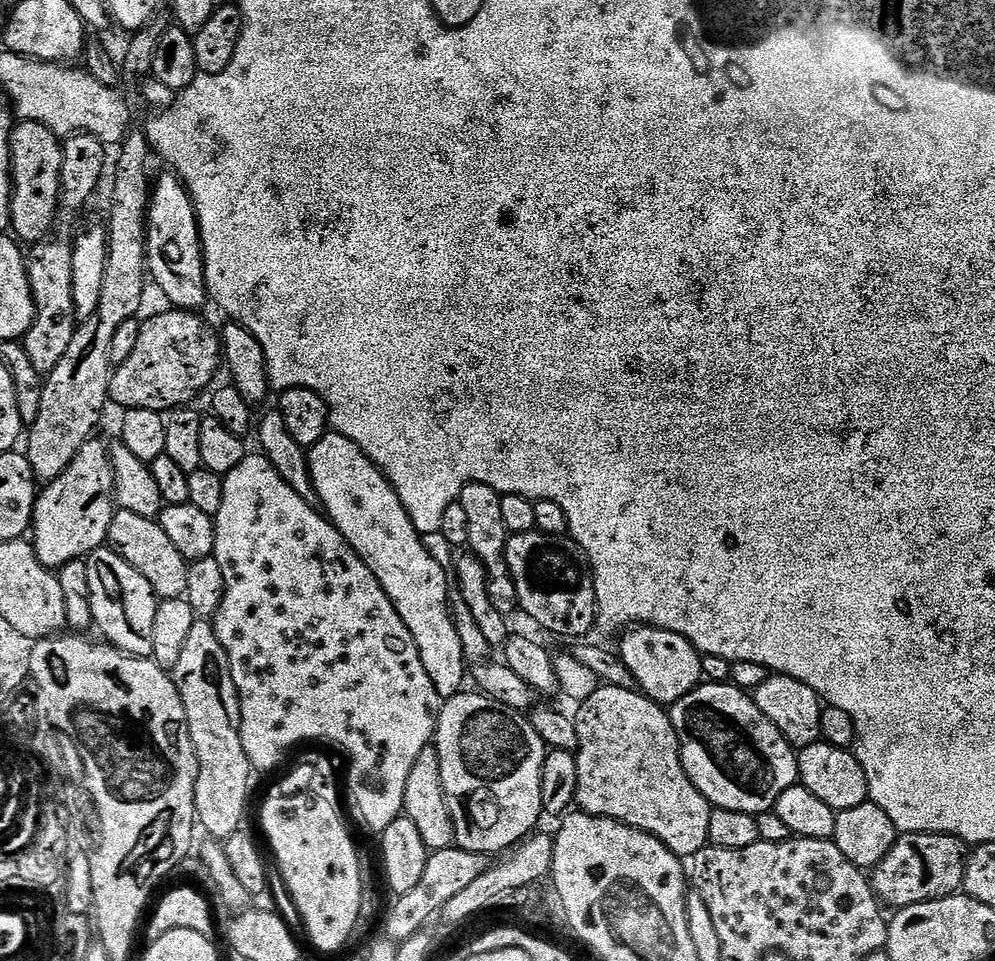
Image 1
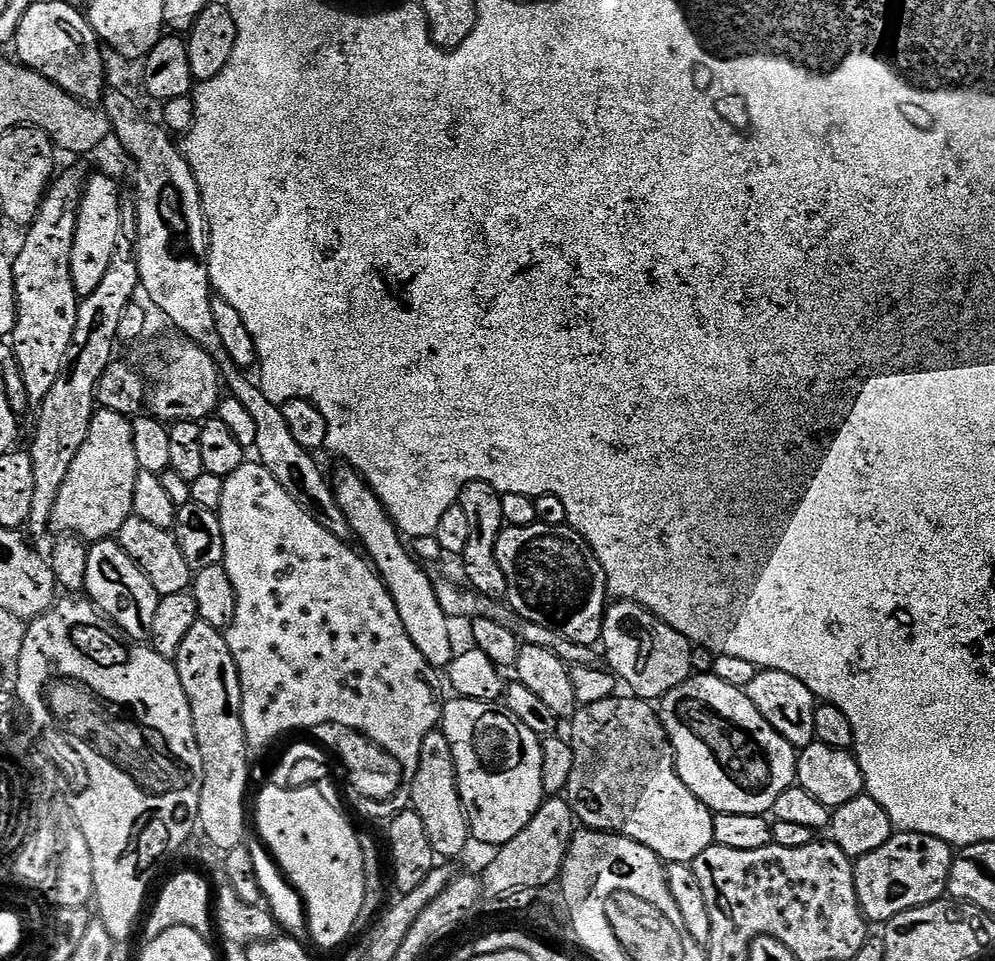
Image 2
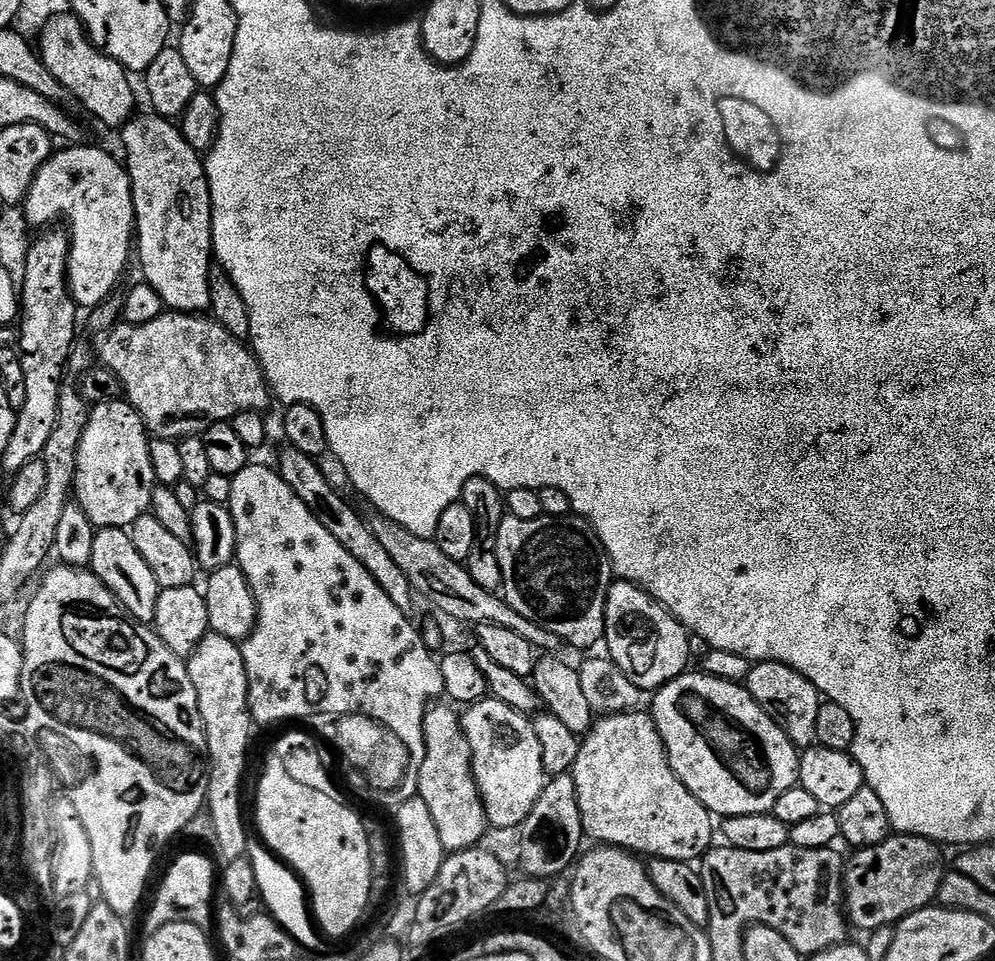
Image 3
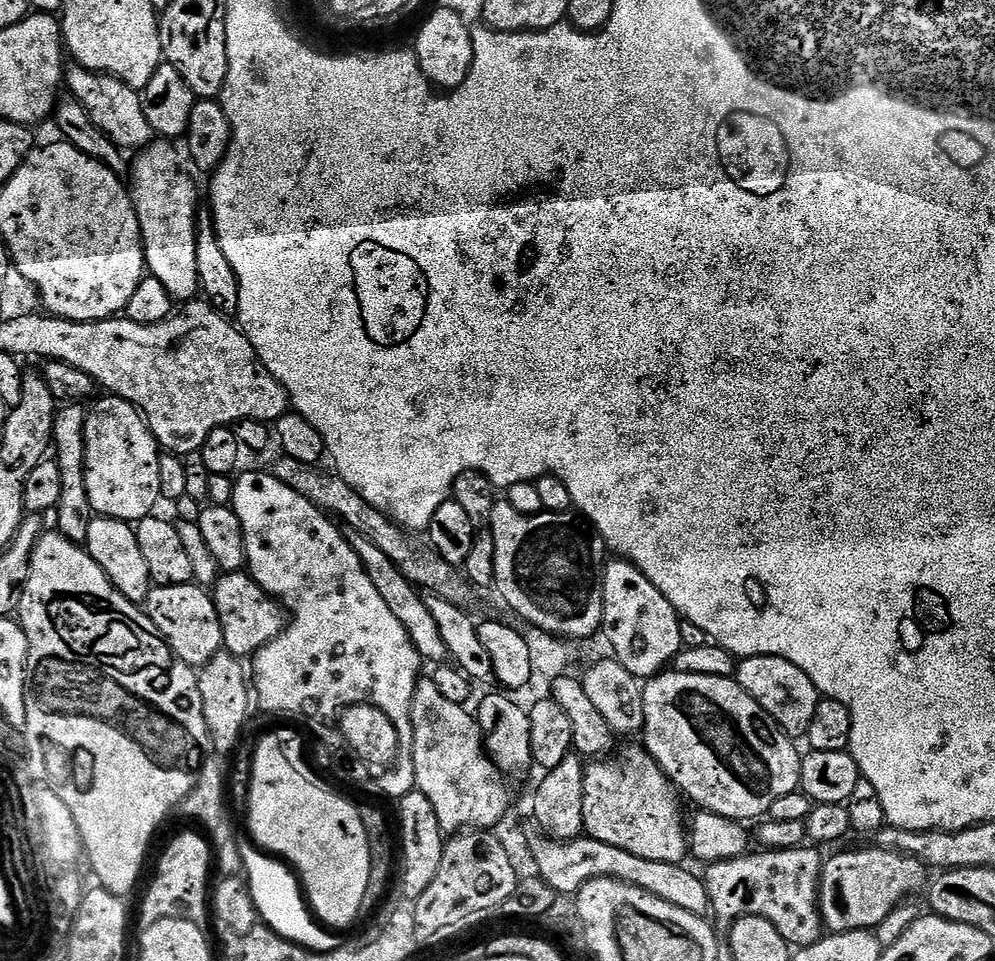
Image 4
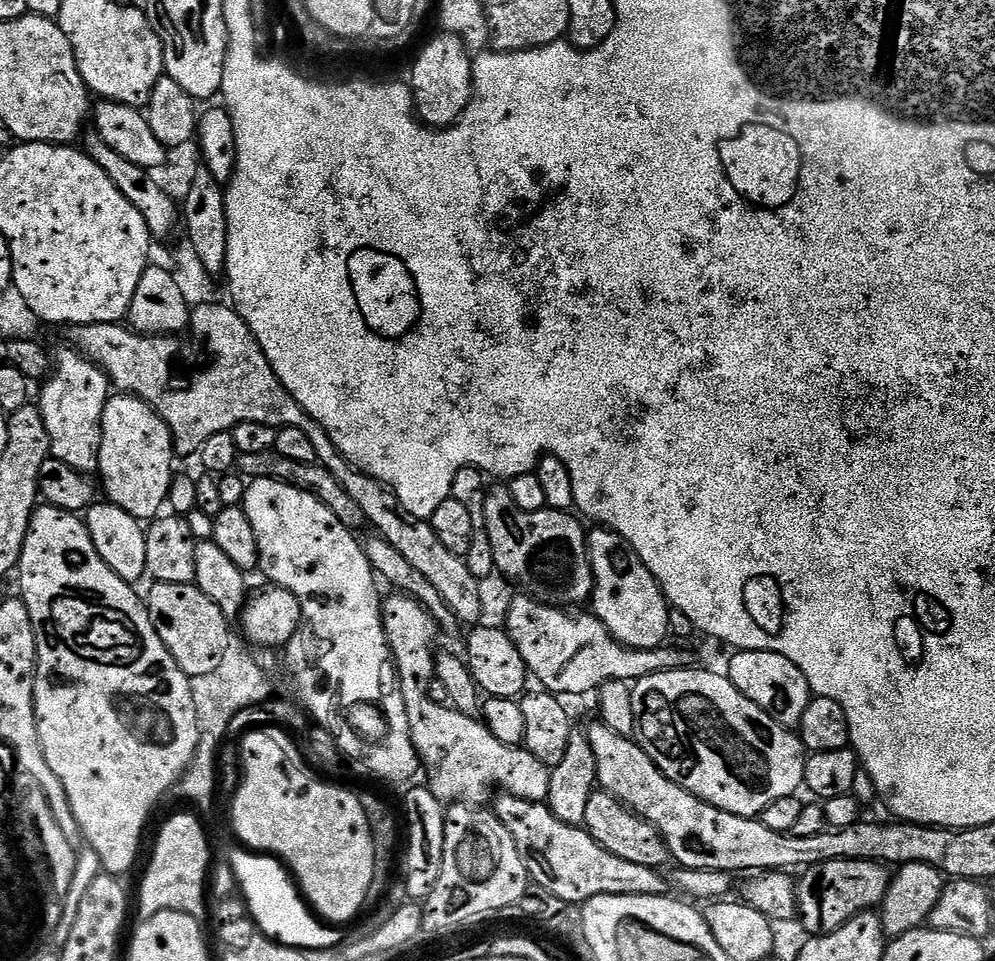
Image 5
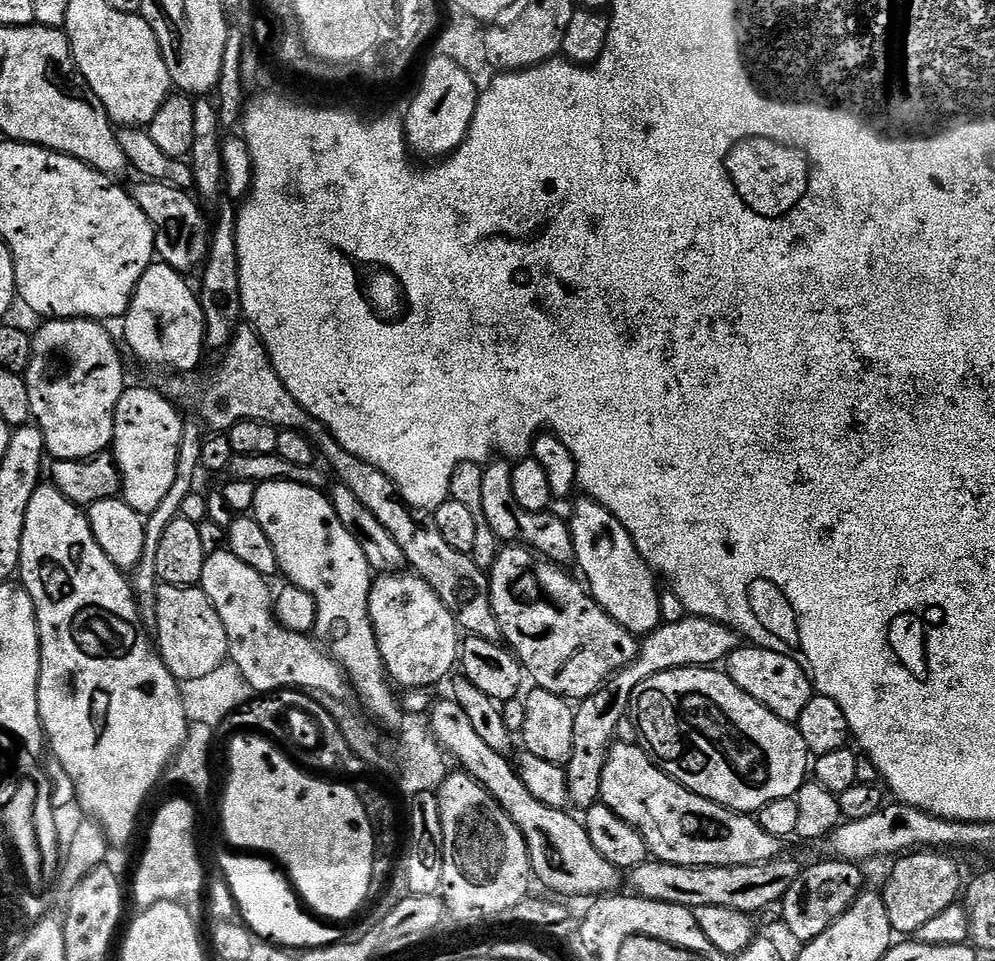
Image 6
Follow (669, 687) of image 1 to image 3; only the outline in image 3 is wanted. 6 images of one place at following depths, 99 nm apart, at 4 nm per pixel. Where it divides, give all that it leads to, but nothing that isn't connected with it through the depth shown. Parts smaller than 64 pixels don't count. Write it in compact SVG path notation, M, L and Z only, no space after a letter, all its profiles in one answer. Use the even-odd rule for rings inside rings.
M609 583L606 610L604 611L603 643L608 644L608 652L612 655L613 662L616 663L617 670L615 669L615 671L621 677L624 675L628 679L625 681L631 687L652 694L663 688L671 680L676 680L679 676L685 675L690 668L688 665L690 663L689 635L688 629L682 627L650 593L642 591L636 584Z

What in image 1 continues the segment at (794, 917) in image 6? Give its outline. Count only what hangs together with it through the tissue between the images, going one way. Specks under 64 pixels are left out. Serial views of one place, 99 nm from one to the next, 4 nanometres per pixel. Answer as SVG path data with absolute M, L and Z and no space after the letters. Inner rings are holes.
M906 832L897 835L890 854L886 854L886 858L882 858L882 862L871 869L872 888L877 897L892 910L957 895L964 887L968 853L964 841L943 832Z

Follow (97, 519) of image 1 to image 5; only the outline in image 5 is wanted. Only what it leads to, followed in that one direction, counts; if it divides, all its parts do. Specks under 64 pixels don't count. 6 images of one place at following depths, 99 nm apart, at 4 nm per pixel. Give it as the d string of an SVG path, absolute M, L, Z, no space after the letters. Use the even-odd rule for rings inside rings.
M127 394L109 395L106 410L102 410L102 446L100 447L100 467L98 469L99 483L106 495L107 503L126 510L134 519L141 522L151 522L165 511L168 502L168 491L172 485L174 469L174 449L172 432L166 422L154 411L145 400Z

